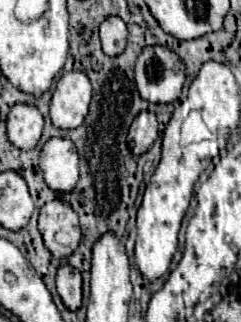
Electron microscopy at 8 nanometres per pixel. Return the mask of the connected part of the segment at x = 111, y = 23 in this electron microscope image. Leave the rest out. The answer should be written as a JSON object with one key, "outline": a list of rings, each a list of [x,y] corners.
{"outline":[[[108,16],[100,24],[100,40],[102,40],[102,50],[108,56],[118,56],[126,48],[126,24],[120,16]]]}

